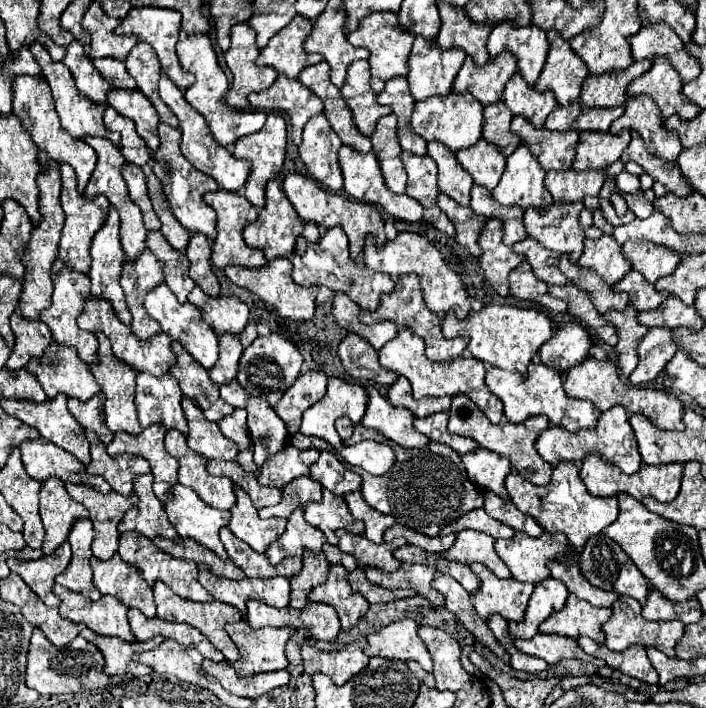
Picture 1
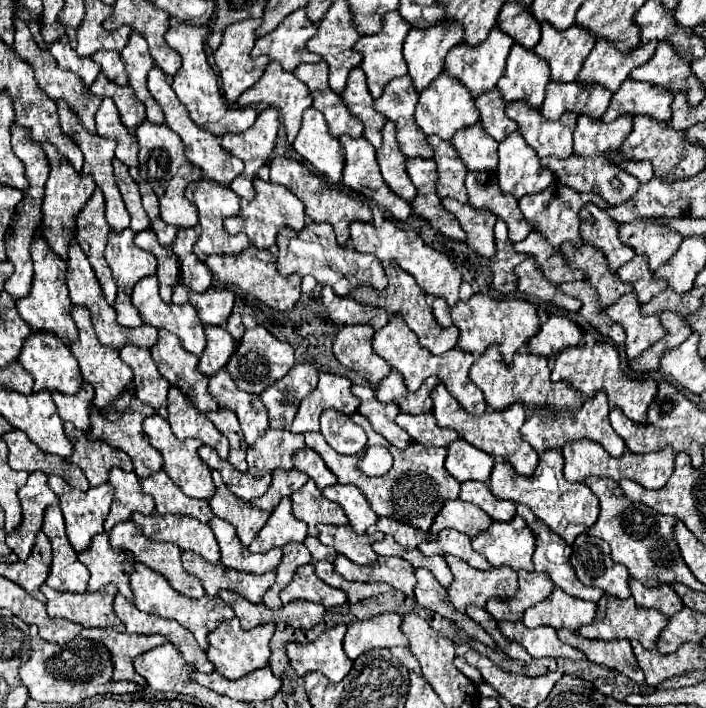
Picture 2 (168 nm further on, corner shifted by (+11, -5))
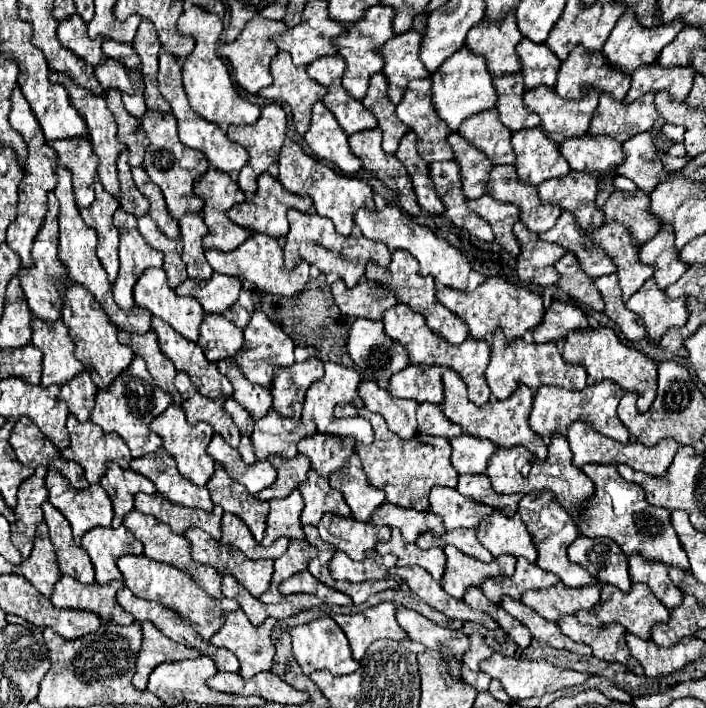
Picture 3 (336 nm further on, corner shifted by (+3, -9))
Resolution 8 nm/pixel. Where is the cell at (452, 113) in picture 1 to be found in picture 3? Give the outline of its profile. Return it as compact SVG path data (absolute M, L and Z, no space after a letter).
M462 47L456 55L450 55L442 67L438 67L436 75L432 75L432 99L434 99L434 107L438 111L438 117L442 121L446 121L446 125L452 131L458 131L460 123L468 117L468 115L476 115L482 113L490 107L496 105L496 89L492 83L492 73L488 71L486 59L478 53L474 53L468 47Z

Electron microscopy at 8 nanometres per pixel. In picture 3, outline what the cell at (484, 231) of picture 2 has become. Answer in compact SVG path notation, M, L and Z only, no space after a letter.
M482 195L476 201L468 201L468 205L474 213L478 213L484 221L488 221L492 225L496 241L512 257L518 257L520 243L512 233L512 225L516 221L520 221L520 207L516 207L512 203L496 203L496 199L492 199L492 195Z

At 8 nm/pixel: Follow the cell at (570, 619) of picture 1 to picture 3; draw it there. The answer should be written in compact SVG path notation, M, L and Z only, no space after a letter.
M556 583L556 587L548 591L524 591L522 603L532 607L538 615L548 621L558 621L560 615L574 615L580 609L592 609L600 601L600 585L588 587L564 587L564 583Z

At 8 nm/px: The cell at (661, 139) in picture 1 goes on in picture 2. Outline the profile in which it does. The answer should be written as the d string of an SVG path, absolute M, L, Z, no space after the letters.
M626 79L622 87L612 95L610 107L602 117L602 123L610 123L620 115L648 115L660 123L670 123L670 103L674 95L662 87Z

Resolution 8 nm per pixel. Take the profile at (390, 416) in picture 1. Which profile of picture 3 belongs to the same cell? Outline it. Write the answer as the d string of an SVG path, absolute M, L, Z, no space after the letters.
M362 381L358 391L360 391L360 397L364 399L366 409L380 413L386 419L390 431L394 431L402 439L416 435L418 403L414 399L396 399L390 395L388 389L380 387L374 381Z

